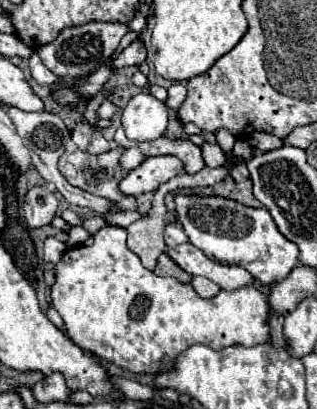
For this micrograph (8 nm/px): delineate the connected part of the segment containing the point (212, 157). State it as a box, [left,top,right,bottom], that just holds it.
[203,144,227,168]

